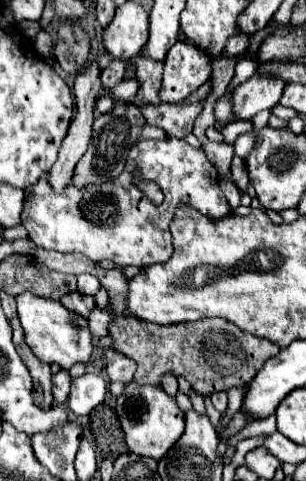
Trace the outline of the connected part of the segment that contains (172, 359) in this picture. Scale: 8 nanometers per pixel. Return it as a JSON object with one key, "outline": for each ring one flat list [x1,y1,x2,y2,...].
{"outline":[[37,247,35,257,53,271,59,273,93,273,101,285,109,293,111,305,111,325,109,337,113,339,113,349,131,357,137,363,137,371,133,381,139,385,161,385,161,377,171,373,175,377,185,377,191,387,201,395,211,395,215,391,227,391,231,387,245,387,263,367,263,363,275,355,279,355,279,347,267,339,259,339,241,331,237,325,213,317,201,319,195,323,177,323,177,325,157,325,137,319,127,313,127,295,129,295,129,279,121,269,103,269,79,253,57,253,45,251]]}

